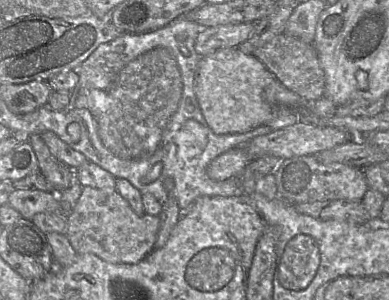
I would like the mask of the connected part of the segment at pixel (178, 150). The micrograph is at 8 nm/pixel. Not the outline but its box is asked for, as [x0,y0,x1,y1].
[69,19,272,212]

